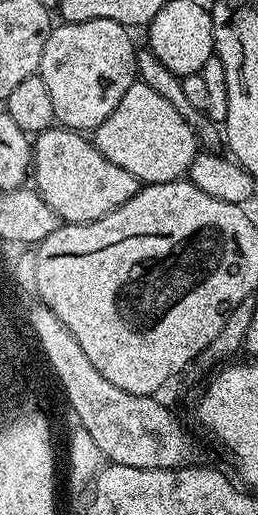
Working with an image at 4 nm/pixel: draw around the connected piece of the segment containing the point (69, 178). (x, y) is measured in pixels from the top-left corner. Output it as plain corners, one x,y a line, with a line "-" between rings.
52,126
33,140
33,187
49,202
60,221
68,224
88,224
117,210
136,196
141,187
136,176
109,162
109,158
83,136
86,135
79,130

